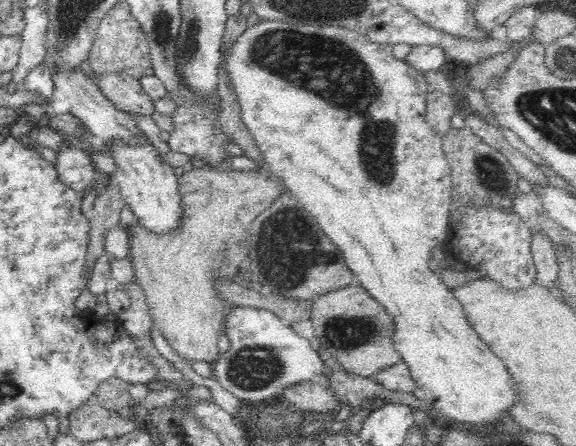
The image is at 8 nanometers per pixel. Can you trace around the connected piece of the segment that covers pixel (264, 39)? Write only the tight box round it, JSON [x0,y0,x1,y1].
[227,20,519,430]

